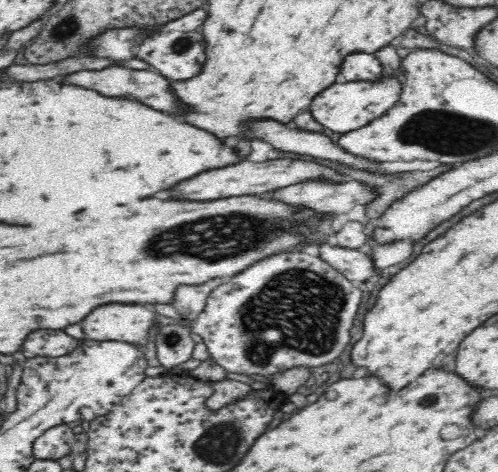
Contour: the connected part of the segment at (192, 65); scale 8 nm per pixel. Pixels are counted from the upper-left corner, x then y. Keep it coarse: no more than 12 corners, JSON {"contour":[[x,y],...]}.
{"contour":[[153,32],[135,56],[169,80],[189,80],[207,60],[197,32]]}

